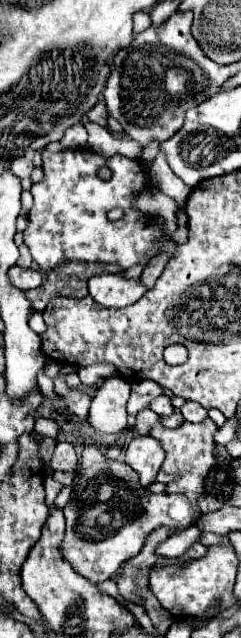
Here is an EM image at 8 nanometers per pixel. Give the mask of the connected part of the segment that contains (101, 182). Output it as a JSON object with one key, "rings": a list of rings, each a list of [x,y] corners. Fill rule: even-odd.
{"rings":[[[64,149],[58,153],[42,151],[42,169],[44,179],[40,183],[34,183],[30,187],[30,193],[34,197],[34,207],[30,211],[30,223],[24,231],[24,243],[30,249],[32,259],[42,269],[52,269],[66,261],[96,261],[96,263],[116,263],[124,269],[136,265],[136,261],[144,259],[144,251],[154,243],[158,237],[158,227],[150,225],[150,215],[132,209],[134,197],[148,185],[148,175],[144,173],[142,165],[138,161],[132,161],[122,155],[104,157],[102,153],[90,151],[90,149]],[[102,167],[108,167],[112,171],[110,179],[100,179],[98,171]],[[114,207],[124,209],[124,217],[120,221],[110,221],[106,213]]]}

